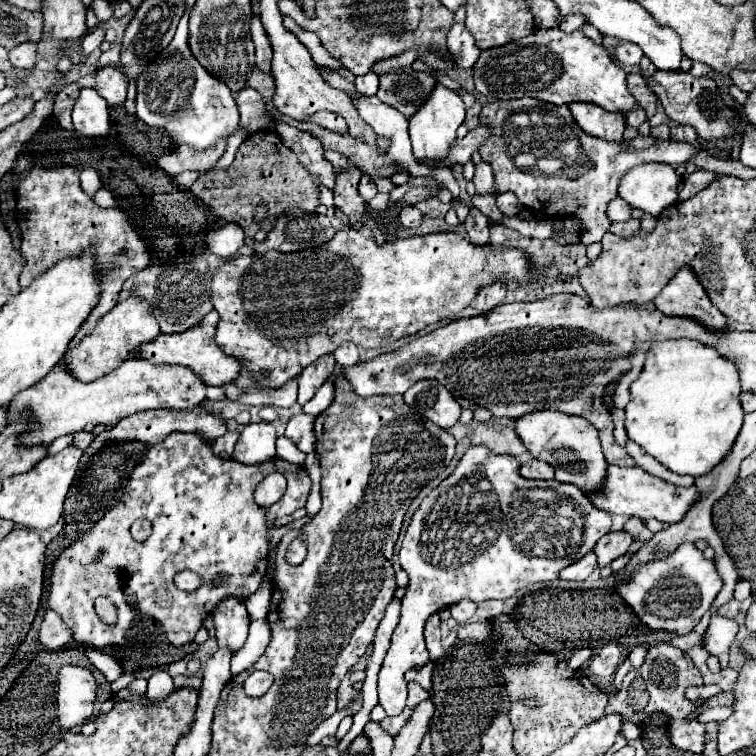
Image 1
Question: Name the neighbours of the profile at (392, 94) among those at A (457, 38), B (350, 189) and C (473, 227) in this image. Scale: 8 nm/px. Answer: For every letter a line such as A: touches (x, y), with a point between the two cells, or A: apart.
A: apart
B: apart
C: apart

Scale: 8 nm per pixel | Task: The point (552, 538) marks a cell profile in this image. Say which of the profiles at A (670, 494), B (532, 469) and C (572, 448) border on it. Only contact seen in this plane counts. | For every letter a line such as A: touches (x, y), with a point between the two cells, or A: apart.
A: touches (594, 505)
B: touches (529, 478)
C: touches (568, 483)

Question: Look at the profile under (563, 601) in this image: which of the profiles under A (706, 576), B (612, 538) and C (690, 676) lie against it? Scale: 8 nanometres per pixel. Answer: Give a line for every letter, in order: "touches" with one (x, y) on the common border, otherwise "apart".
A: touches (635, 614)
B: apart
C: touches (655, 644)

